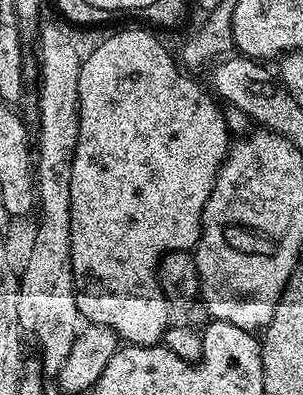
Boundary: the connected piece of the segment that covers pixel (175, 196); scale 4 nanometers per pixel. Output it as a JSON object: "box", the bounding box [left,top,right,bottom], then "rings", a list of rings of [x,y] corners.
{"box":[71,29,229,345],"rings":[[[123,29],[120,33],[115,33],[112,37],[107,37],[91,54],[82,58],[79,66],[79,138],[77,139],[77,151],[73,155],[73,179],[71,180],[71,257],[72,257],[72,277],[75,280],[76,305],[79,308],[80,318],[84,322],[92,325],[100,325],[109,328],[116,334],[120,342],[129,345],[157,345],[162,342],[163,332],[167,330],[167,326],[172,324],[172,310],[169,308],[165,295],[161,291],[159,281],[155,277],[155,271],[159,267],[159,259],[163,254],[168,253],[170,249],[194,250],[195,244],[199,241],[199,234],[203,224],[203,208],[209,199],[209,195],[213,191],[213,183],[215,176],[219,173],[219,169],[223,165],[223,159],[227,156],[229,148],[229,130],[226,125],[225,117],[220,106],[216,106],[216,100],[208,93],[203,91],[194,91],[195,85],[187,77],[179,74],[180,66],[170,61],[169,58],[163,57],[163,45],[151,33],[146,33],[143,29]]]}

